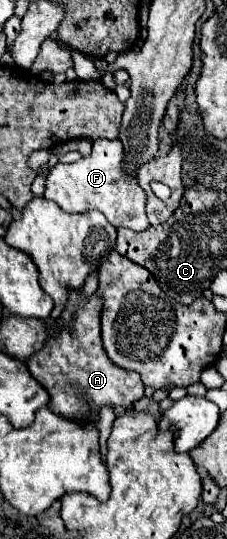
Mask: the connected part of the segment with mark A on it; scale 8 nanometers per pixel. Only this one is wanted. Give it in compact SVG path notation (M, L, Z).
M72 291L70 301L68 301L66 309L62 311L62 317L56 321L58 329L52 335L48 335L42 351L38 351L36 355L32 355L26 361L34 379L38 379L38 383L42 383L46 387L46 391L50 393L50 403L48 403L50 411L64 419L74 419L74 421L84 421L84 423L90 421L90 409L86 405L90 401L98 409L104 405L128 409L130 405L134 405L138 399L144 397L144 385L140 381L140 375L134 371L116 367L106 355L106 351L102 347L102 339L100 339L100 309L102 309L102 299L96 293L90 299L80 299L80 291Z

